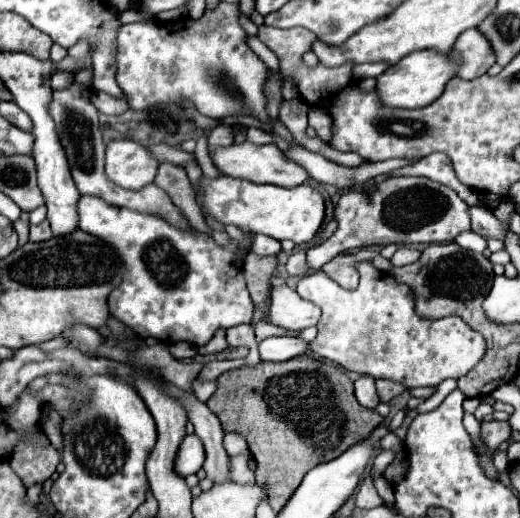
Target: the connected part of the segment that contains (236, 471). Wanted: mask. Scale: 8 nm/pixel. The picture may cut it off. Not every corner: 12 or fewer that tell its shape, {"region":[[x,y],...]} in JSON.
{"region":[[249,452],[229,458],[229,478],[251,482],[255,474],[247,466]]}

